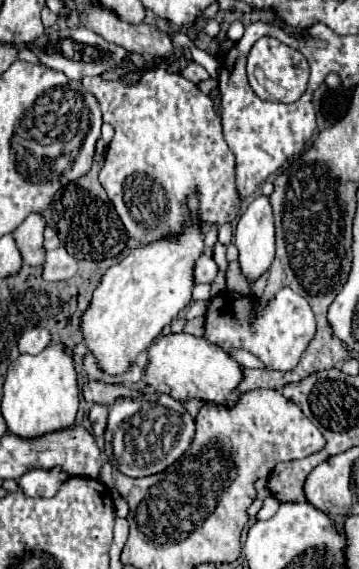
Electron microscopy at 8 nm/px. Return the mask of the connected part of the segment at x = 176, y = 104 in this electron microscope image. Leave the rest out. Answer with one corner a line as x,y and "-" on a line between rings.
159,63
155,69
149,69
137,85
103,81
101,77
83,79
85,89
95,95
103,111
103,121
115,129
115,137
107,147
105,165
99,173
99,183
113,201
129,237
143,245
183,231
183,221
189,215
187,201
195,191
199,191
199,215
193,227
203,233
213,225
231,223
241,209
241,197
235,189
235,159
223,139
221,119
215,113
213,101
201,93
195,83
183,79
179,73
169,73
165,67
165,63

